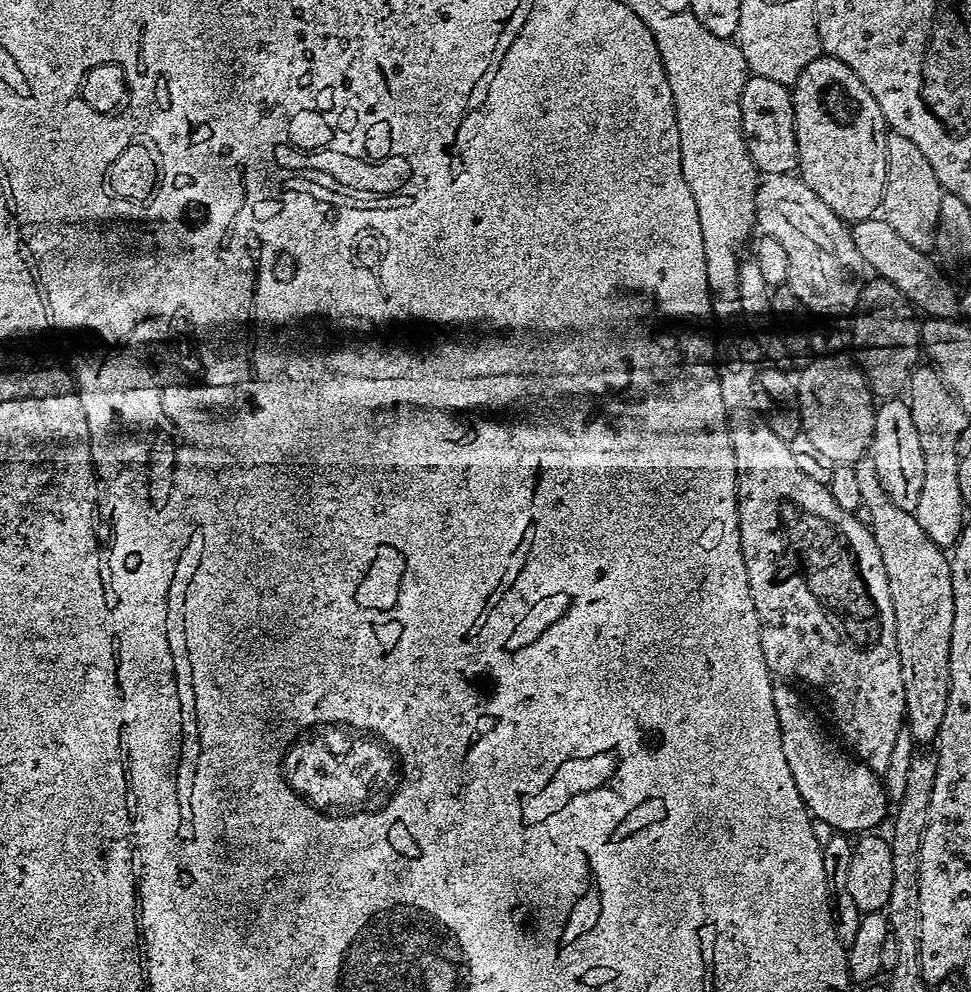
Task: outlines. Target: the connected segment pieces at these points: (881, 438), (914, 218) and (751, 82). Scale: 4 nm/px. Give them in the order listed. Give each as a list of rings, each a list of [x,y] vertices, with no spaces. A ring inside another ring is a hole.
[[[888,398],[876,409],[870,458],[882,482],[882,490],[902,510],[915,513],[918,506],[918,494],[922,494],[924,481],[924,455],[922,442],[918,442],[918,430],[914,430],[912,405],[904,398]],[[884,404],[884,405],[883,405]]]
[[[892,132],[886,142],[886,186],[882,218],[894,226],[894,234],[898,234],[905,242],[910,242],[918,250],[931,253],[935,246],[935,228],[942,189],[938,178],[934,178],[934,170],[930,162],[926,162],[922,150],[910,142],[910,138],[902,138],[902,134]]]
[[[749,75],[747,82],[742,86],[740,129],[757,173],[764,176],[786,176],[797,171],[800,159],[789,85]]]

